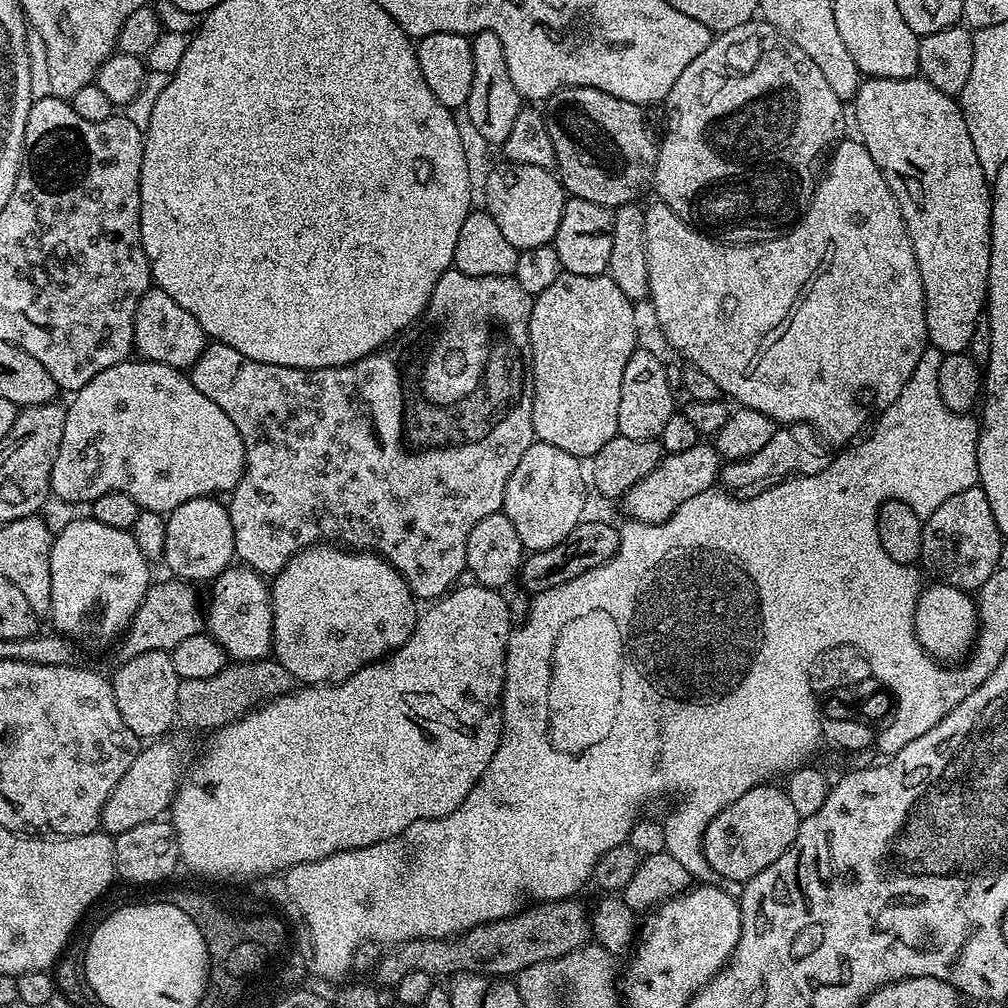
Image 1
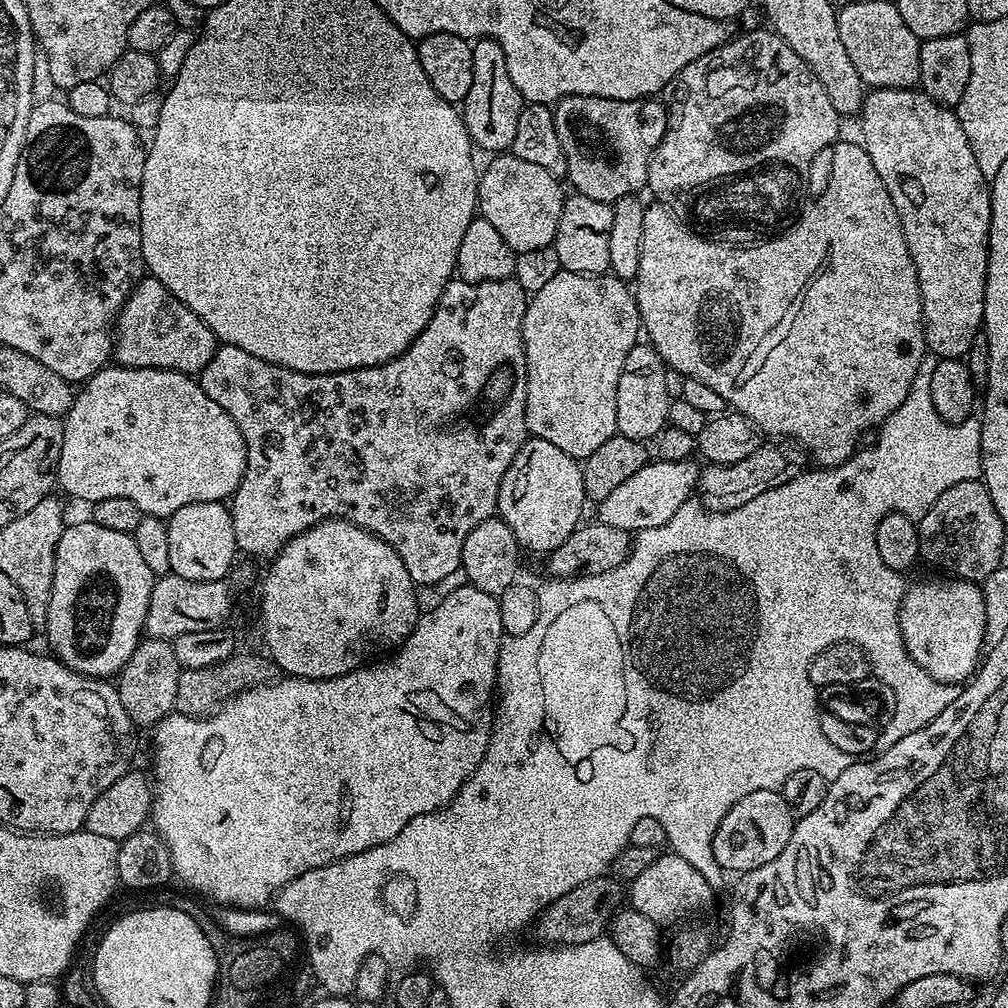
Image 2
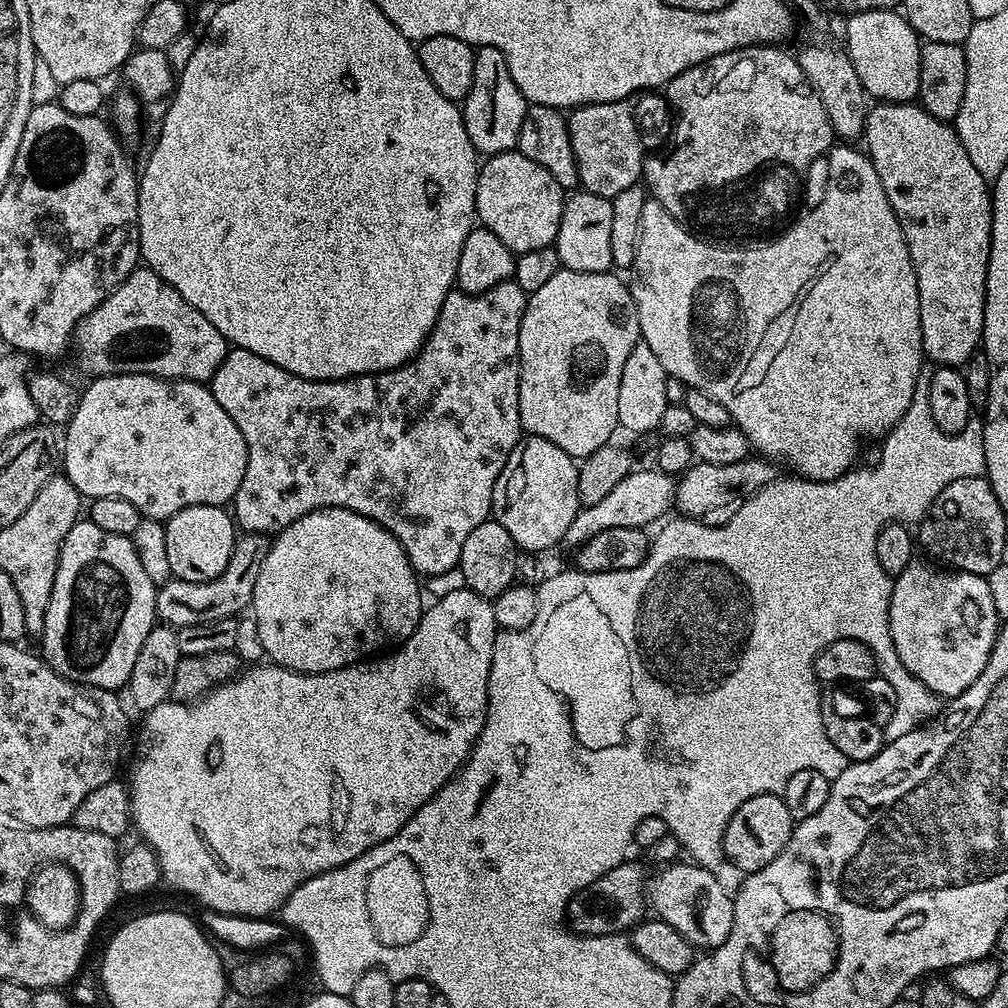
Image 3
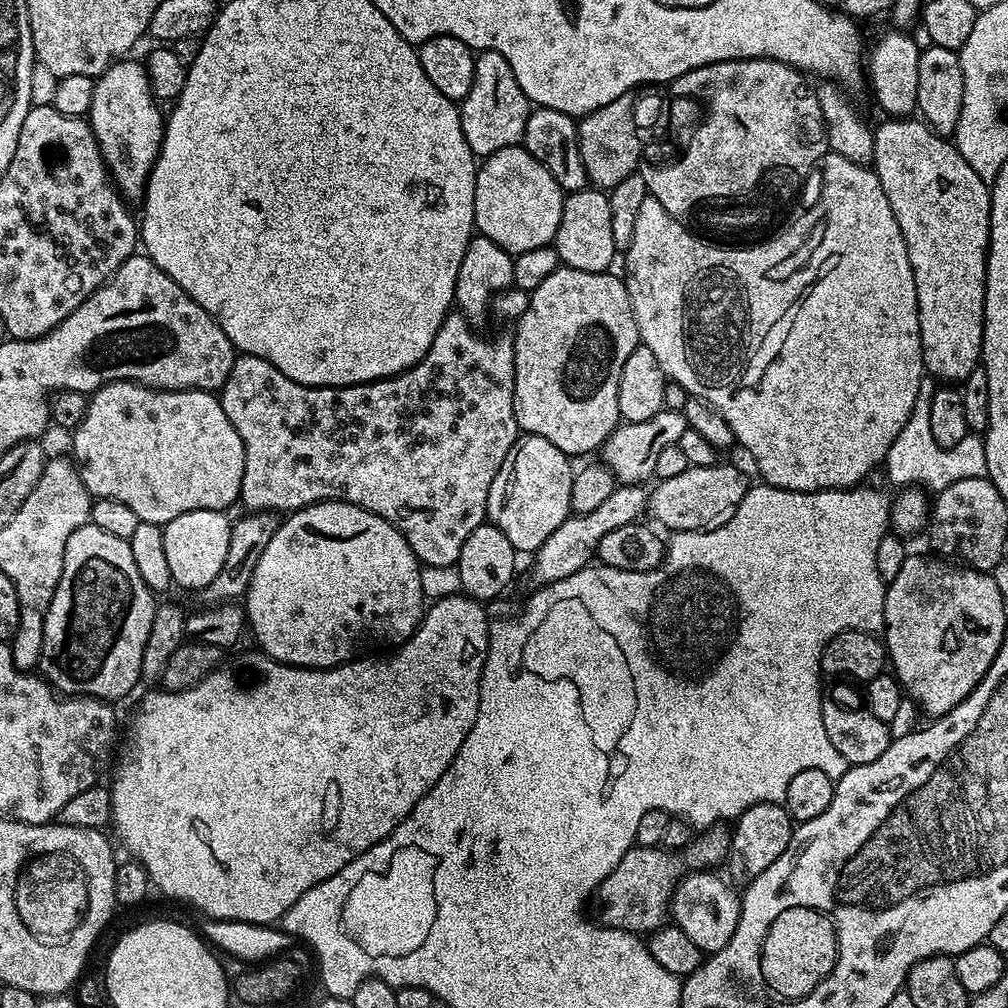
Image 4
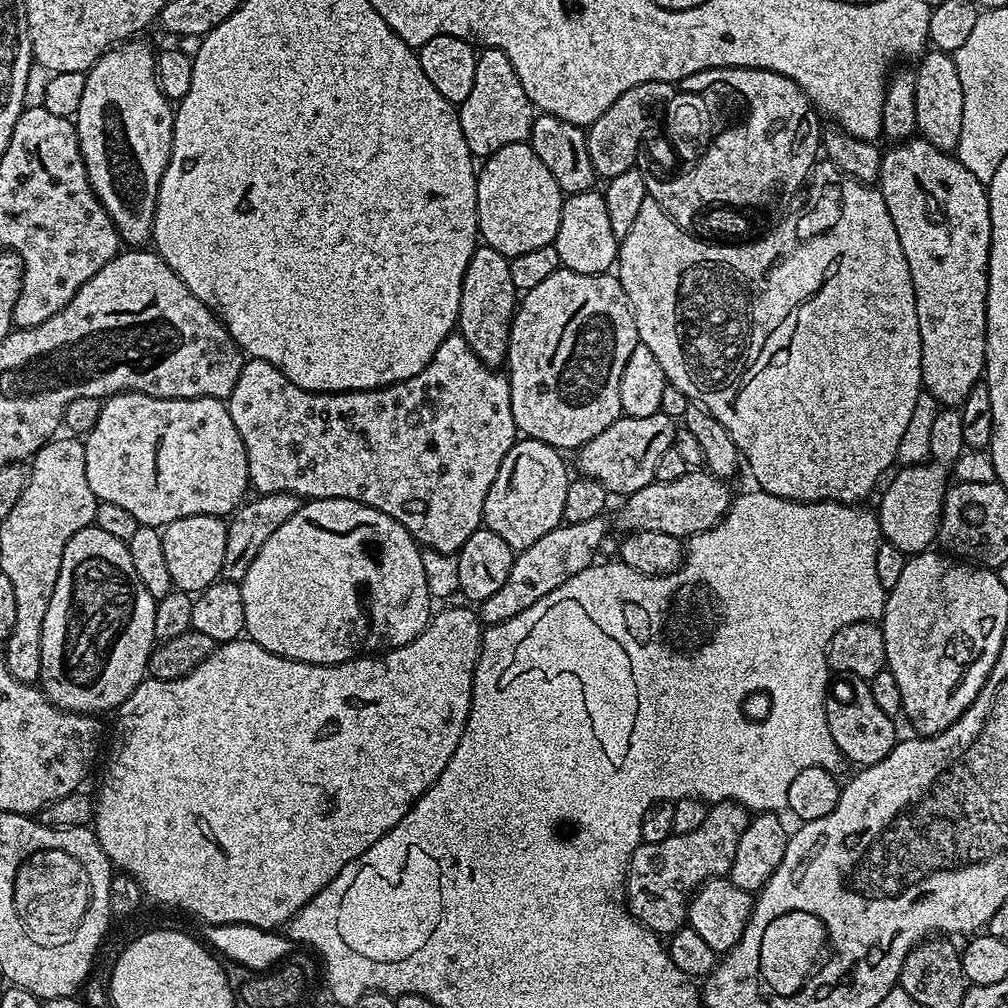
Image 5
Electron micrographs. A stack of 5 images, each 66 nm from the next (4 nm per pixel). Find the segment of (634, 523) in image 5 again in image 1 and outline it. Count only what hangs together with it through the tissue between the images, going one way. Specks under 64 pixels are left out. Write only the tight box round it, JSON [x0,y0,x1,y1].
[718,424,829,498]

